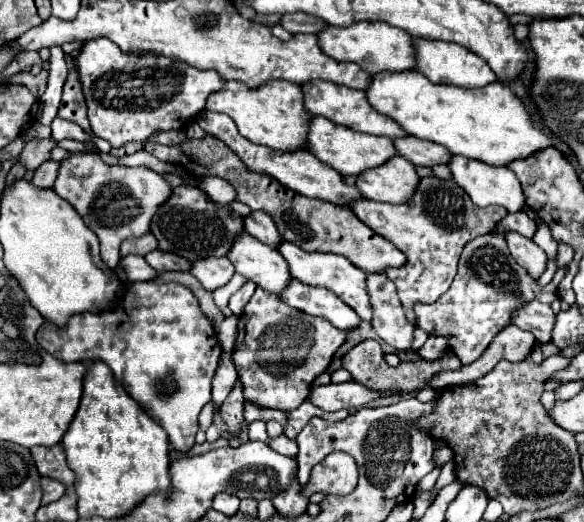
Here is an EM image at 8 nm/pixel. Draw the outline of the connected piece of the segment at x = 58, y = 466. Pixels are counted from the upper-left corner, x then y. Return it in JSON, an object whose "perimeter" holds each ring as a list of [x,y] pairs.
{"perimeter":[[[54,445],[52,449],[48,447],[34,447],[32,449],[34,463],[38,467],[38,473],[42,477],[52,477],[62,481],[66,487],[74,485],[74,471],[66,463],[64,449],[60,445]]]}

